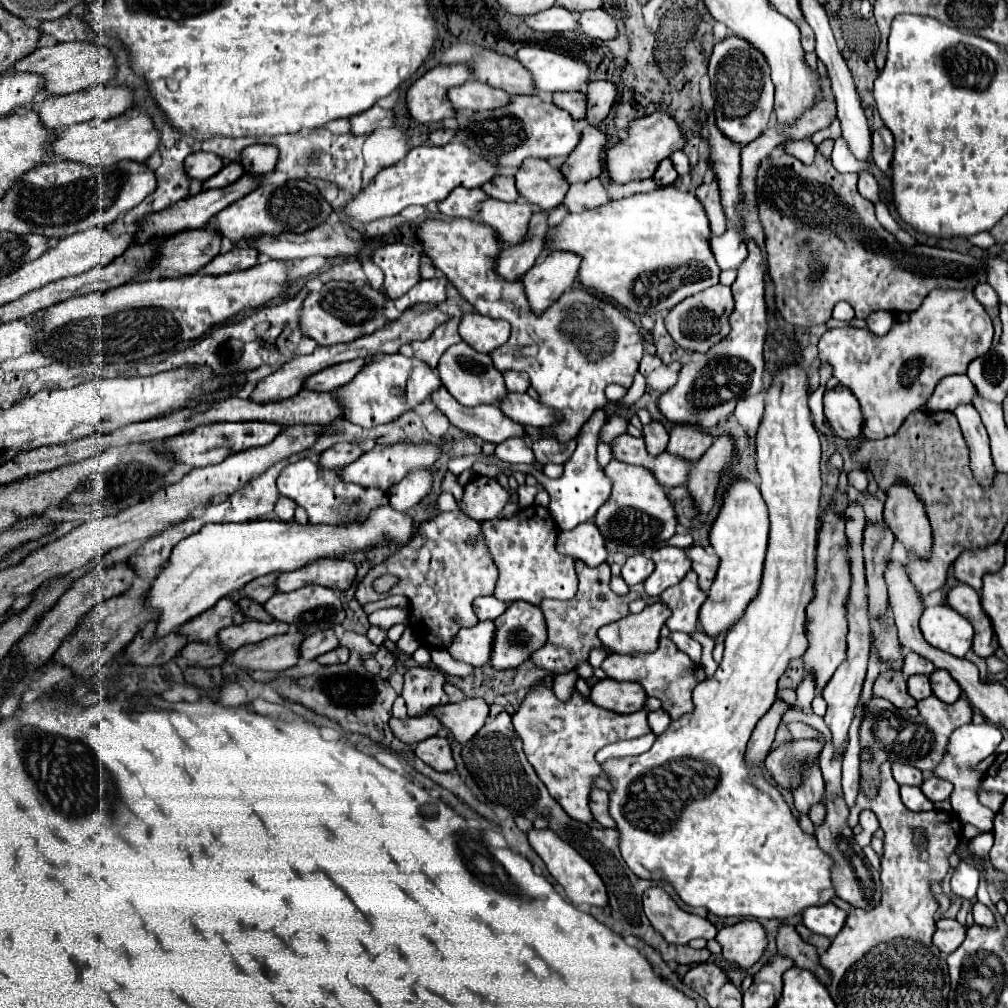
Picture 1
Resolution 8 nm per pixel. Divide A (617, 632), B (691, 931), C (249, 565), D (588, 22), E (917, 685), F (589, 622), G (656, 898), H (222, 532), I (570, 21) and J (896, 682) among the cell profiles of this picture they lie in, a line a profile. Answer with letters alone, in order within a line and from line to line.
A
B G
C H
D
E
F
I
J

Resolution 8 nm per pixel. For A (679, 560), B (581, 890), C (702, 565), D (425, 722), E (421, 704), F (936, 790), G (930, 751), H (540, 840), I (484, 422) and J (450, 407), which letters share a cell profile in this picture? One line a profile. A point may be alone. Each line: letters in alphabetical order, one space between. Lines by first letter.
A
B H
C
D
E
F
G
I J

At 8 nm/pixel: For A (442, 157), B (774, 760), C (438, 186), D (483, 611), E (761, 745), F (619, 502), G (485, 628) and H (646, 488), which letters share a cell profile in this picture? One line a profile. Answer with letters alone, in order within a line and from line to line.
A C
B
D
E
F H
G

